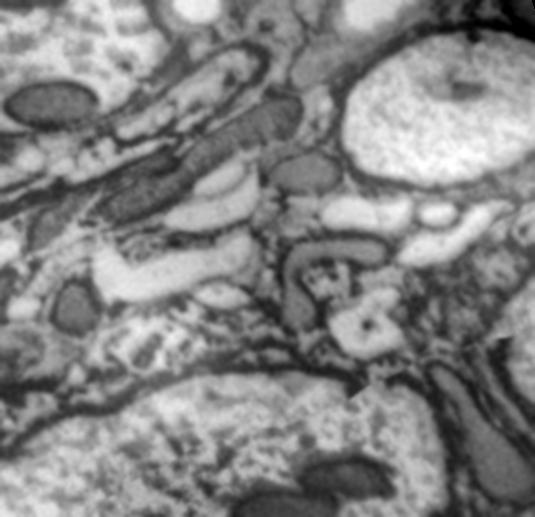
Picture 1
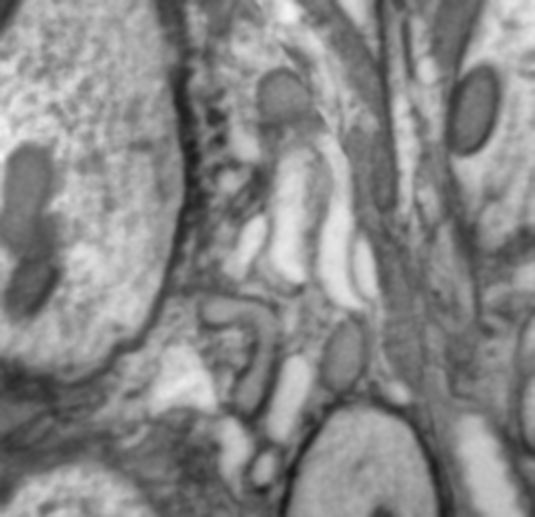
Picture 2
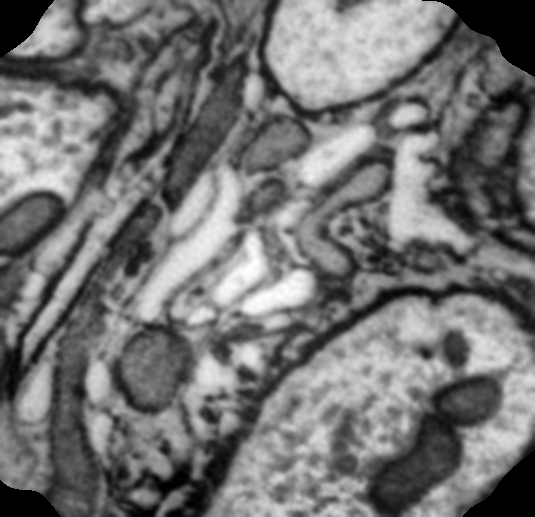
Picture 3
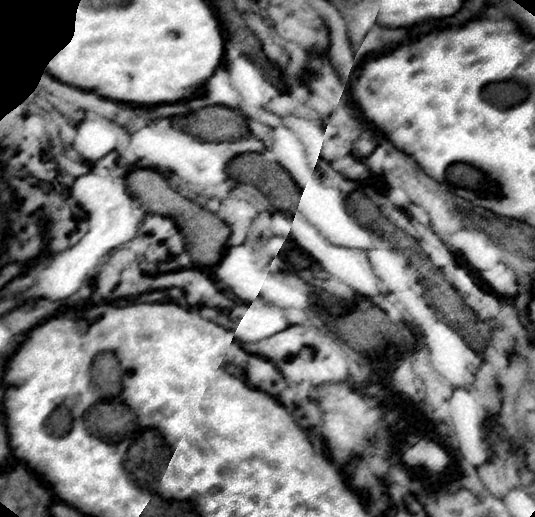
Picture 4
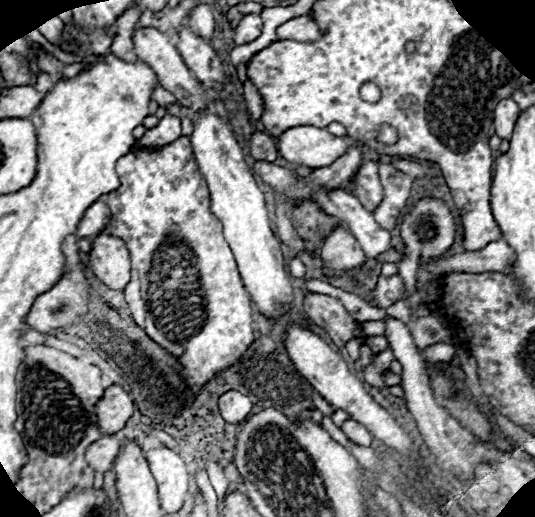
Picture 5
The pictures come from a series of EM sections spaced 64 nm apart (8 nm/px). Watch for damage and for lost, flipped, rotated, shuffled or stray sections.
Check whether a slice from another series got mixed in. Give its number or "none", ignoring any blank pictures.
5

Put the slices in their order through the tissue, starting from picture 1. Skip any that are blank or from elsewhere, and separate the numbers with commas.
1, 2, 3, 4

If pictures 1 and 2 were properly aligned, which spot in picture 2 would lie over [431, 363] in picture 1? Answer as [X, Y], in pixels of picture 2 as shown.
[123, 377]

